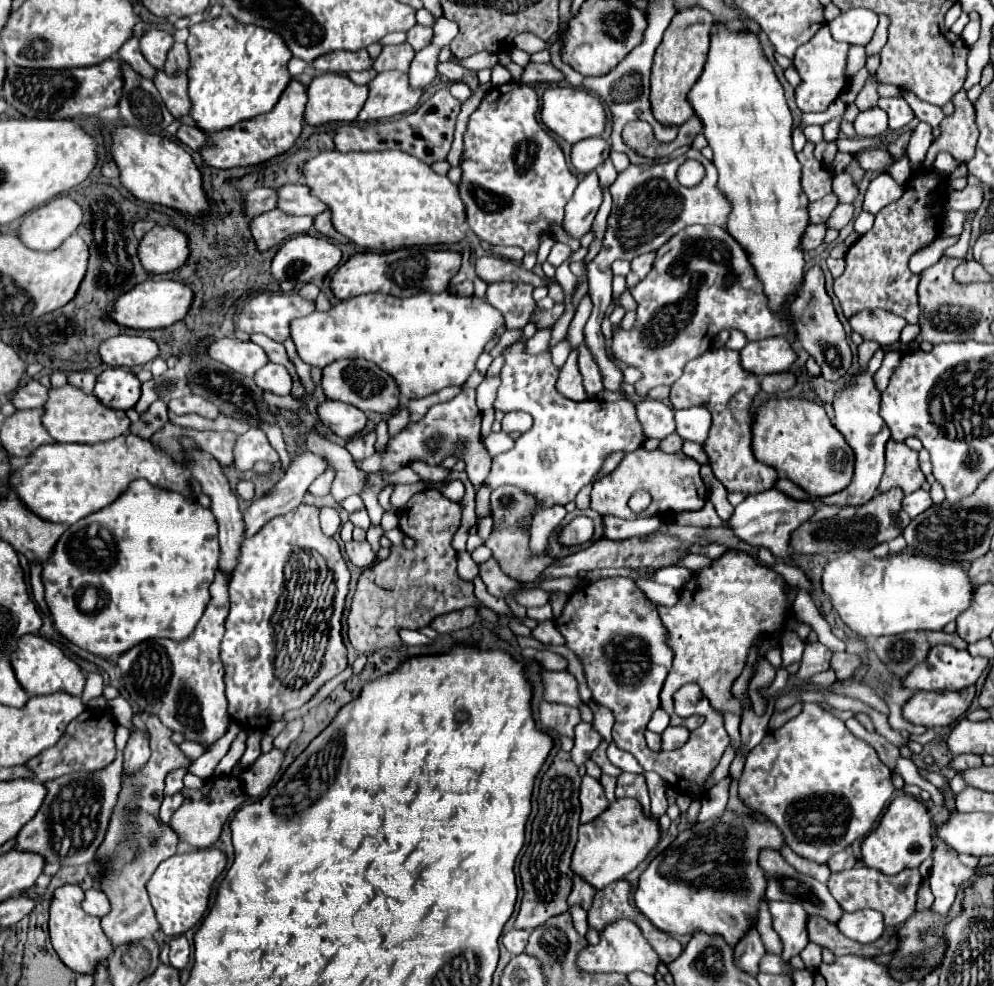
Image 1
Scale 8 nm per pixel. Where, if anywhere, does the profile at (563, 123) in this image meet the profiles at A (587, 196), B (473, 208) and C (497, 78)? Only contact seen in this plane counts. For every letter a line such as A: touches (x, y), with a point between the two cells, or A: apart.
A: apart
B: touches (543, 123)
C: apart

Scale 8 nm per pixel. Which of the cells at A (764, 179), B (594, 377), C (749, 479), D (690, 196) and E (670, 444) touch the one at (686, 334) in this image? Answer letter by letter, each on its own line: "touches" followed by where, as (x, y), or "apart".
A: touches (755, 271)
B: apart
C: touches (686, 363)
D: touches (685, 228)
E: apart

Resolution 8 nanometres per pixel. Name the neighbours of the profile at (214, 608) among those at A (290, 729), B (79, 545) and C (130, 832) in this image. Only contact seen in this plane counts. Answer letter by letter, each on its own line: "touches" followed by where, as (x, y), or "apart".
A: apart
B: touches (183, 638)
C: touches (161, 721)

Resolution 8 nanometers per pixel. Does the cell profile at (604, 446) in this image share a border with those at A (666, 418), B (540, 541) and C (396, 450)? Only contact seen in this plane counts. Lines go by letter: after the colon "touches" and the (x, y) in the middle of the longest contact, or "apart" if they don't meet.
A: touches (637, 418)
B: touches (548, 509)
C: touches (489, 469)

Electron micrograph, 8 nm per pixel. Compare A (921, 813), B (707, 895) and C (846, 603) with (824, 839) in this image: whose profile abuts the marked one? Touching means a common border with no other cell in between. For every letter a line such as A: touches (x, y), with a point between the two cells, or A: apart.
A: touches (873, 828)
B: touches (775, 825)
C: apart

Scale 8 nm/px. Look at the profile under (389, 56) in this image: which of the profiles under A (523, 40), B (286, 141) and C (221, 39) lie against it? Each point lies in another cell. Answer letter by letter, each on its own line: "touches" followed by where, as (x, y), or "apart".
A: apart
B: apart
C: apart

